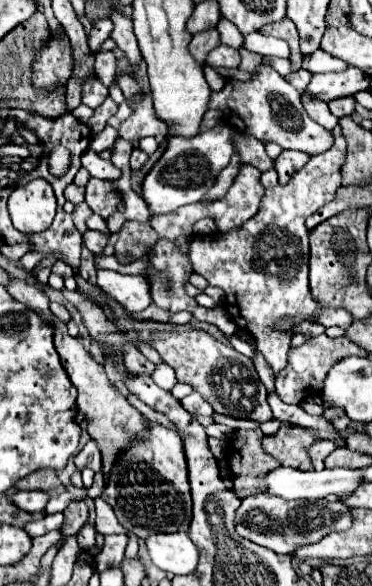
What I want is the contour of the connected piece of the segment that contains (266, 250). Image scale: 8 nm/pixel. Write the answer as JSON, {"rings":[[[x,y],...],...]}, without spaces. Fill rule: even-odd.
{"rings":[[[341,126],[333,128],[333,136],[333,148],[327,154],[311,156],[307,166],[293,174],[287,186],[269,188],[259,212],[239,230],[215,234],[203,238],[201,246],[191,246],[193,270],[211,286],[225,290],[225,310],[239,328],[255,338],[259,352],[275,374],[287,366],[291,330],[301,322],[317,322],[325,328],[339,326],[343,330],[353,322],[347,310],[323,308],[309,292],[309,230],[305,228],[305,220],[335,198],[335,192],[341,188],[341,166],[347,154]],[[281,318],[291,318],[293,324],[289,328],[277,328],[275,324]]]}

